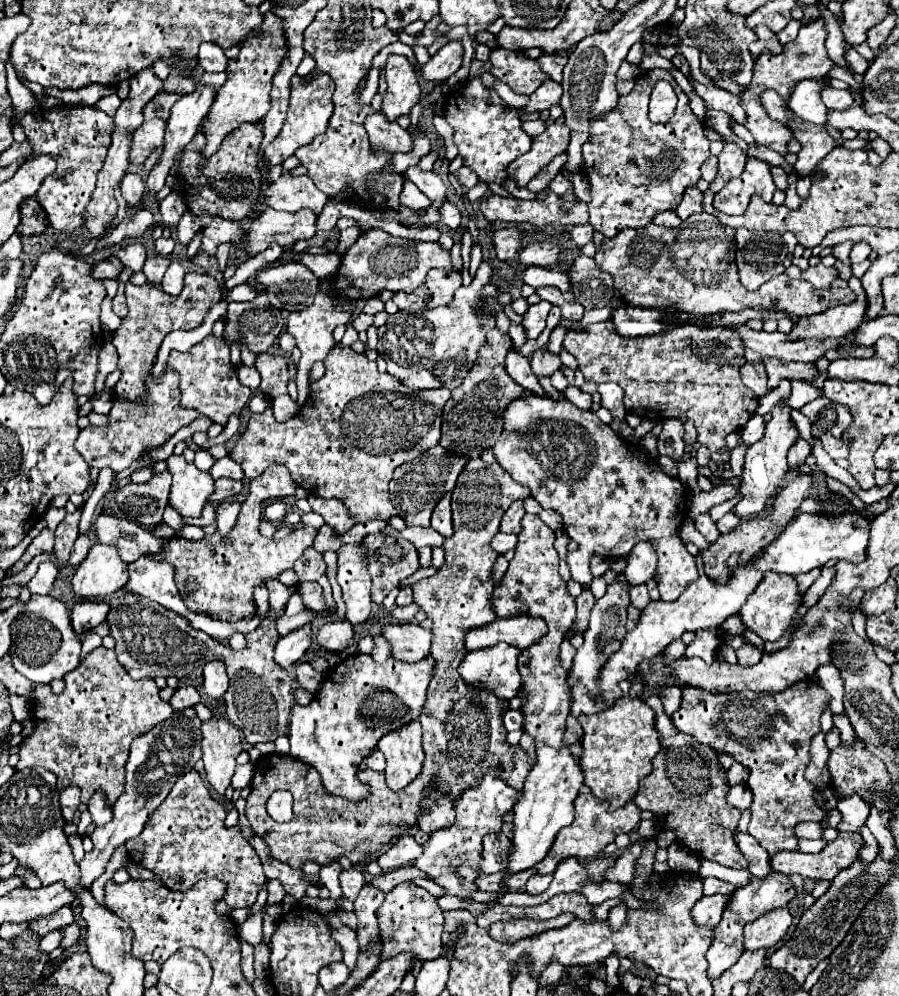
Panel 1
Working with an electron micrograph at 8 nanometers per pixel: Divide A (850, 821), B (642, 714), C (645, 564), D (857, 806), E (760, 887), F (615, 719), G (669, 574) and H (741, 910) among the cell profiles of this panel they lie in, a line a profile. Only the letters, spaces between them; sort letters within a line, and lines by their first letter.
A D
B F
C
E H
G

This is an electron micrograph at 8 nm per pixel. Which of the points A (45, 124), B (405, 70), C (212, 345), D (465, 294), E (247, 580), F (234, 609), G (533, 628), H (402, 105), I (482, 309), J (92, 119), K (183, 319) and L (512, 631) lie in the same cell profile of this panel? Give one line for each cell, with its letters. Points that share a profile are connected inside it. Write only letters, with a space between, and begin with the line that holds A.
A J
B H
C
D I
E F
G L
K

